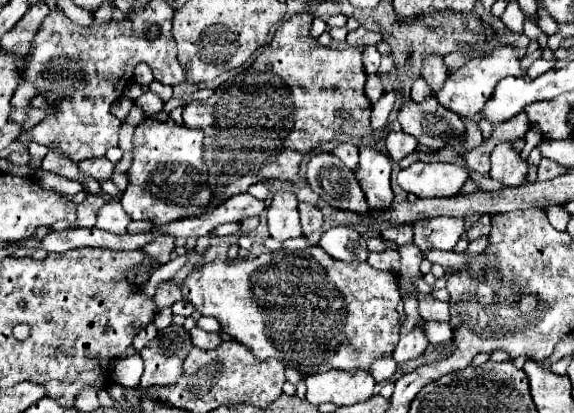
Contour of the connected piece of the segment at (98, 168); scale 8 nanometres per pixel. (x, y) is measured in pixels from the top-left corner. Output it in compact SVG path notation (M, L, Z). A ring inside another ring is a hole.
M92 158L92 160L82 160L78 162L78 168L84 176L90 176L98 182L110 180L114 174L114 164L108 158Z

